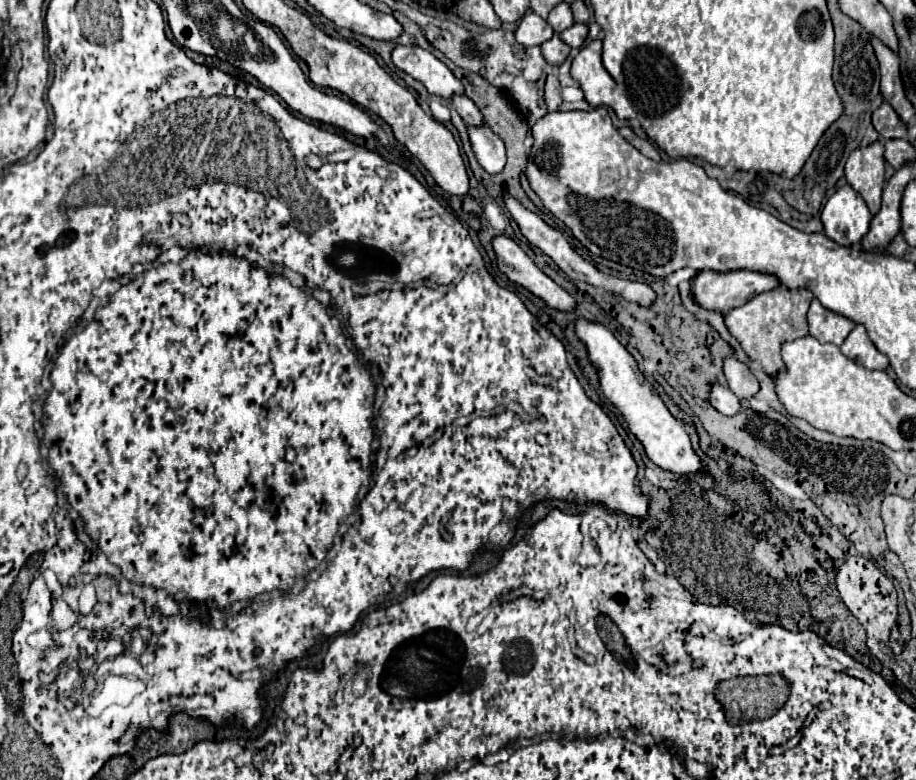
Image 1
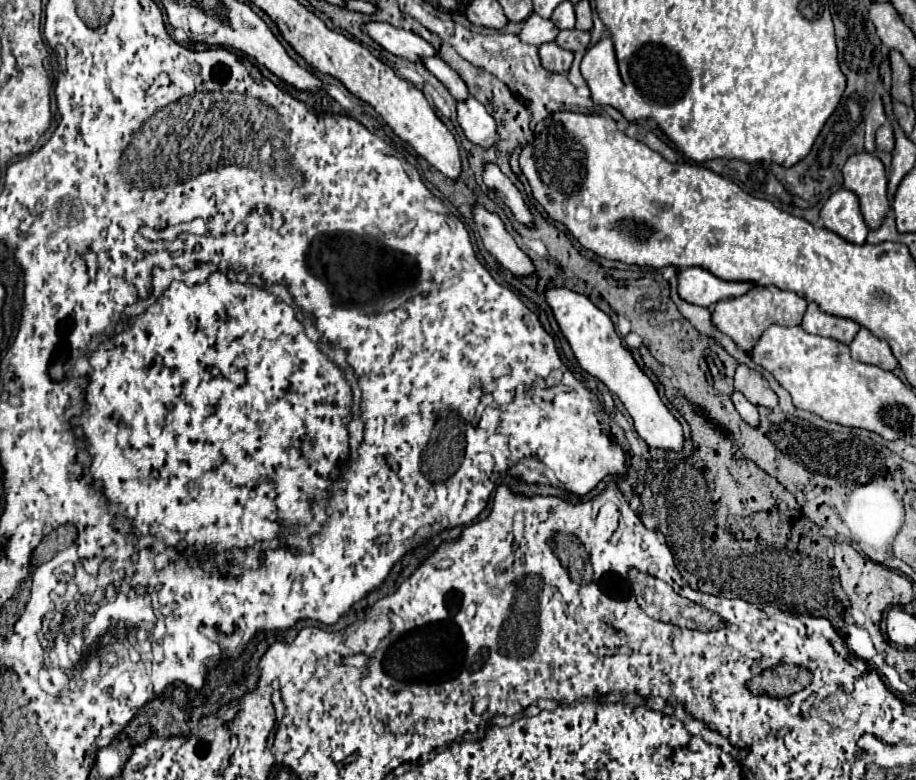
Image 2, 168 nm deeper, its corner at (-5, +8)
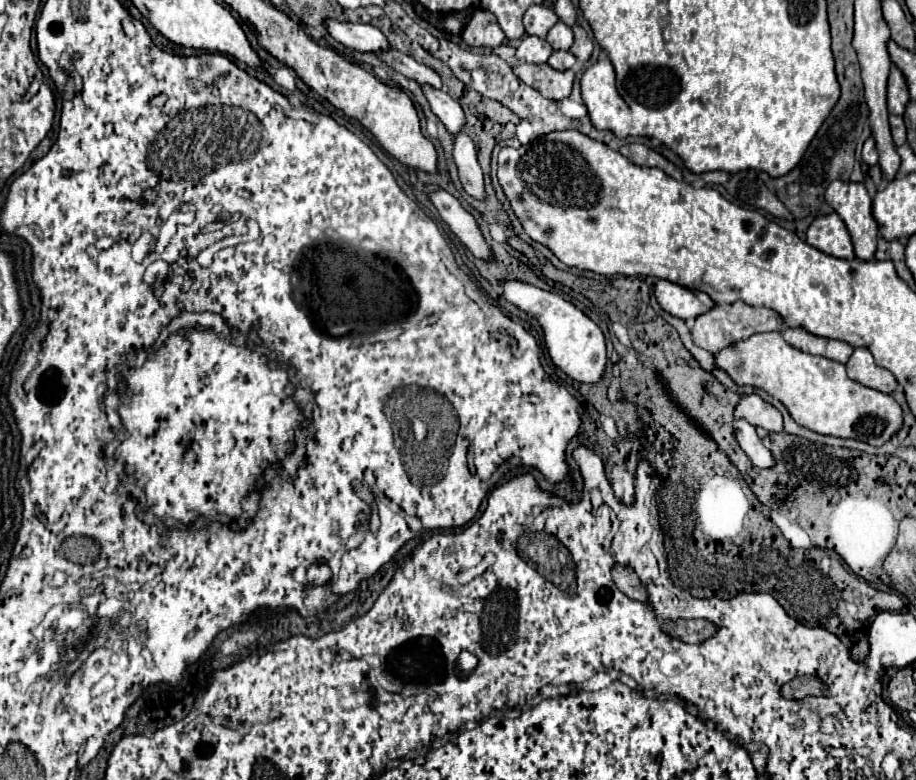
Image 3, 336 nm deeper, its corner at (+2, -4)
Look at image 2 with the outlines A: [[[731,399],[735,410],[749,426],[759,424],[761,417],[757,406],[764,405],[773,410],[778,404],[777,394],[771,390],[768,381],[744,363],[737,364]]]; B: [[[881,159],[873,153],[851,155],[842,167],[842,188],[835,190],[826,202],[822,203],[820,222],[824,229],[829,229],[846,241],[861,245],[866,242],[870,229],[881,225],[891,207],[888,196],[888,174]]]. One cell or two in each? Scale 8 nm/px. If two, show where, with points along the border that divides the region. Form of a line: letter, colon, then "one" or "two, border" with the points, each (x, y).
A: two, border (734, 390), (738, 390), (756, 406)
B: two, border (842, 187), (849, 188), (856, 195), (862, 217), (870, 228)

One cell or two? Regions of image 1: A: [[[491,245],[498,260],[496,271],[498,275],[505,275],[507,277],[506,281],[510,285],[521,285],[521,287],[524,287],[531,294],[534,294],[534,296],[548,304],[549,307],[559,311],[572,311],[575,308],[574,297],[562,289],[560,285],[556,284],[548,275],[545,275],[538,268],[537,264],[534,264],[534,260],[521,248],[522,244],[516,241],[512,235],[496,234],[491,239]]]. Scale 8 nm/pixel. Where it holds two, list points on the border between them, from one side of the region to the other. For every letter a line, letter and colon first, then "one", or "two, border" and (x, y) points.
A: one

